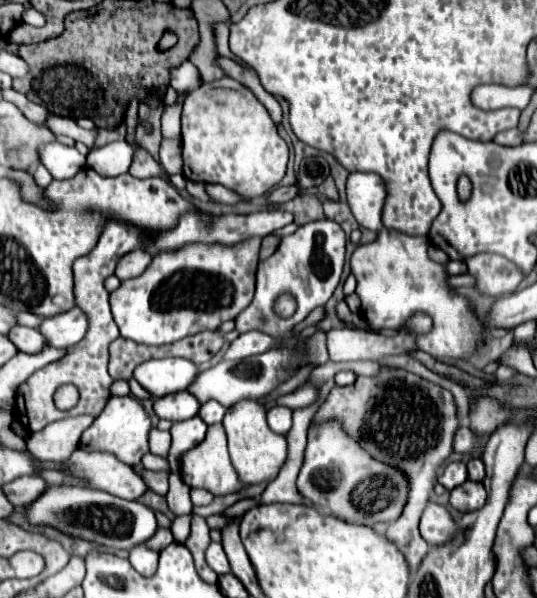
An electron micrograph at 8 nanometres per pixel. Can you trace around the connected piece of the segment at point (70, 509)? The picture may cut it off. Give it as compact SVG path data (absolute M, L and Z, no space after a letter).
M50 486L34 504L28 506L26 514L32 524L48 524L48 526L54 526L72 536L78 536L78 538L84 538L90 542L98 542L98 544L102 544L106 548L114 548L114 550L118 550L118 548L130 550L132 546L150 540L158 530L154 510L150 510L148 506L144 506L140 502L116 498L102 490L80 488L80 486L72 486L72 488L70 486L66 486L66 488Z

